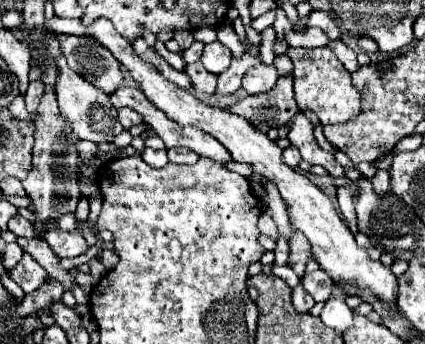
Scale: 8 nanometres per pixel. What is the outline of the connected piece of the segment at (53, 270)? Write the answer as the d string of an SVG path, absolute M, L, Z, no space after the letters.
M17 238L17 244L19 244L27 254L31 254L31 256L47 270L47 274L49 274L51 278L59 280L59 282L65 286L65 290L71 290L73 280L71 280L69 272L59 266L59 258L51 252L51 248L45 244L45 240L41 240L41 238L33 238L33 240Z

